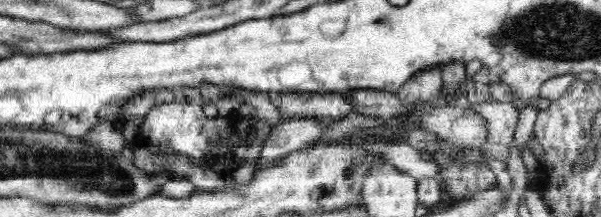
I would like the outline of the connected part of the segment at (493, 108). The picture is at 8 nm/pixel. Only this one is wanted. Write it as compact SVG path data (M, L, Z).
M497 100L478 102L470 105L486 121L487 140L496 144L509 144L514 136L518 114L513 105Z

